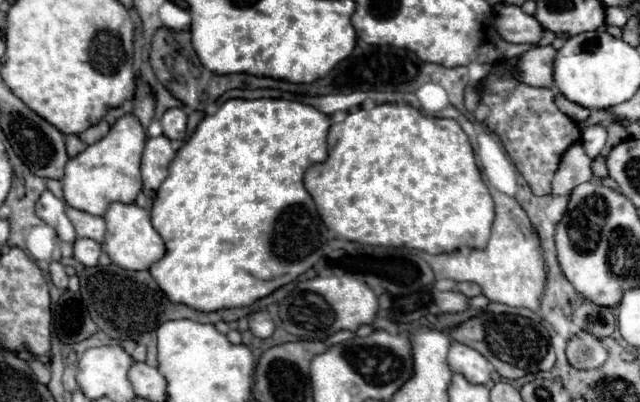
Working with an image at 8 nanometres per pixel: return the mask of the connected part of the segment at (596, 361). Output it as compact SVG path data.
M587 331L575 335L567 345L567 359L577 369L597 369L607 359L607 349L601 339Z

